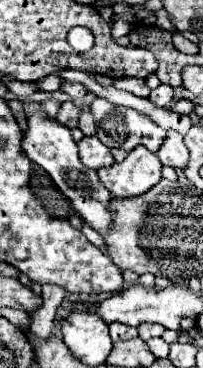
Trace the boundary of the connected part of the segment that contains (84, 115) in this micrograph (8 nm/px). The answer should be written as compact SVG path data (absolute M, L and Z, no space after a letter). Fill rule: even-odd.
M87 109L79 111L79 129L83 131L83 135L93 135L95 133L95 119Z

